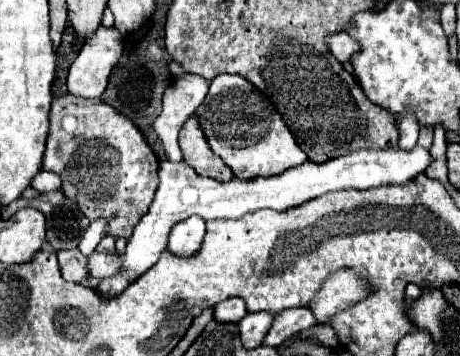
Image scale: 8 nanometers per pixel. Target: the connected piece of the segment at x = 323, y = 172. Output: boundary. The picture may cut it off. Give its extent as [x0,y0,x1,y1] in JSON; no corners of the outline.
[97,147,431,297]

